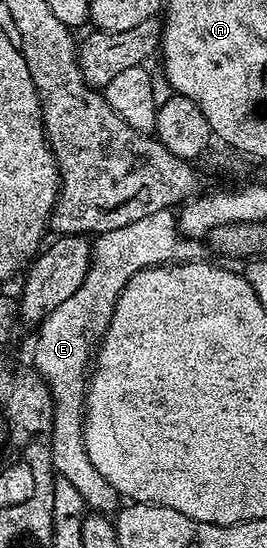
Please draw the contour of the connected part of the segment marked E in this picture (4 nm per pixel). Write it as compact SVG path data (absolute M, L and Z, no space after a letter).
M169 210L147 214L147 218L139 218L139 222L100 233L92 241L89 269L79 290L75 290L63 306L55 306L36 329L37 341L33 344L31 364L45 379L53 395L53 429L49 435L53 471L67 478L94 512L116 513L119 494L106 482L103 474L95 470L85 449L85 389L91 361L99 341L113 321L113 309L129 279L145 268L202 259L203 253L197 244L200 243L196 239L182 236L177 227L177 216Z

